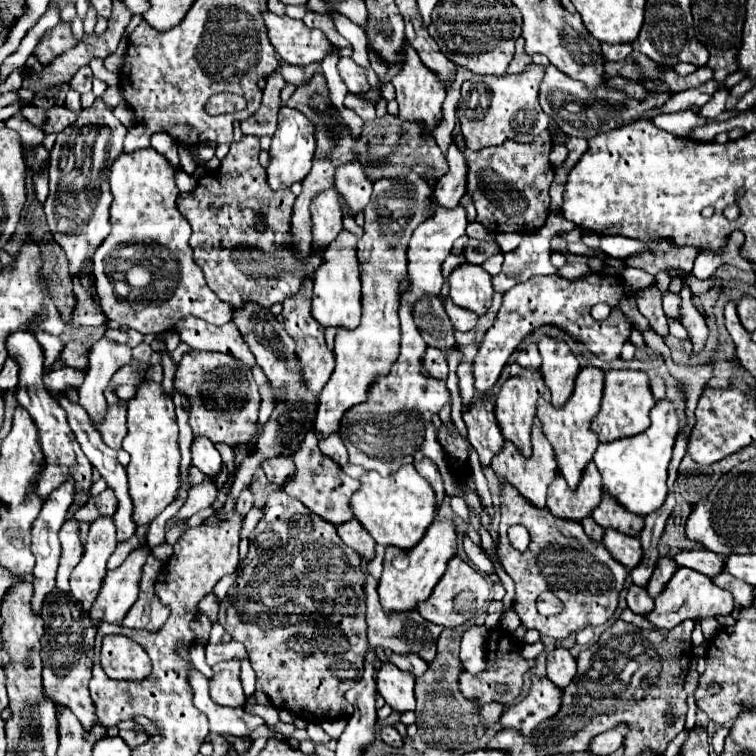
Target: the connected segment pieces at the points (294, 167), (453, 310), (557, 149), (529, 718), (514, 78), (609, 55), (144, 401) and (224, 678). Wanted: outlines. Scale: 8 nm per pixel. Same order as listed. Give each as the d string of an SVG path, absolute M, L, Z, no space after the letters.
M281 107L279 111L279 127L271 141L271 163L267 167L269 185L271 189L285 189L291 187L293 181L301 181L311 171L311 161L315 153L315 127L313 123L299 111Z
M447 297L447 299L443 299L443 303L445 303L445 311L447 311L447 315L449 315L449 319L453 321L453 327L457 329L457 331L469 331L469 329L473 329L475 325L477 325L477 315L475 313L471 313L469 309L459 309L453 301L451 301L451 297Z
M556 143L553 145L549 159L553 167L559 167L563 164L563 161L567 158L568 150L562 143Z
M531 675L531 689L527 697L523 697L517 705L507 707L499 721L503 727L515 729L523 733L523 737L531 739L543 721L559 713L561 697L563 691L555 689L555 685L551 685L547 677Z
M529 63L525 71L517 75L503 75L503 77L473 75L469 81L461 85L457 117L465 143L471 151L503 145L503 141L509 139L519 143L529 143L541 131L549 129L551 117L547 117L547 113L543 113L539 105L539 85L543 81L543 69L545 69L543 65Z
M601 43L601 49L603 49L603 59L605 61L621 61L631 53L633 47L631 45L607 45L607 43Z
M143 381L137 385L135 397L127 401L127 429L123 449L131 455L127 477L129 495L135 507L133 519L137 525L147 525L175 499L179 489L179 427L173 399L165 393L163 383Z
M223 661L211 667L213 677L209 679L211 699L219 705L241 707L245 703L245 695L239 681L239 661Z

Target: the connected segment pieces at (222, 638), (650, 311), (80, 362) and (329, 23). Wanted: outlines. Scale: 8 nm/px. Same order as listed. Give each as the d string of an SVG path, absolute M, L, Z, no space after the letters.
M213 623L211 635L209 635L209 643L225 643L225 641L231 641L231 635L219 623Z
M649 285L643 291L635 295L639 311L649 319L651 329L657 331L657 335L667 335L667 317L663 313L663 293L657 289L657 285Z
M69 341L63 347L63 353L59 355L59 359L67 365L67 367L75 367L81 371L87 371L89 365L89 357L87 357L87 347L79 341Z
M307 9L305 17L303 17L303 23L307 23L309 27L315 27L315 29L321 29L321 31L327 35L327 39L329 39L333 45L337 45L337 47L347 47L347 45L349 45L349 43L337 33L337 29L333 27L333 19L327 17L327 13L321 15L321 13L313 13L313 11Z

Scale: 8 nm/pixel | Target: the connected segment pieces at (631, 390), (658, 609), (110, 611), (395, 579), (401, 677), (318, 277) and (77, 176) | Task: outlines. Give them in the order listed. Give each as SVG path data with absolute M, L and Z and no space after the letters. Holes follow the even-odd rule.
M609 369L605 373L605 391L601 411L591 423L591 429L599 435L599 441L613 441L619 437L631 437L649 427L649 411L655 405L655 397L649 387L649 377L643 371L633 369Z
M679 567L665 585L663 593L655 597L655 609L647 613L645 619L649 619L649 623L657 629L673 629L685 619L705 619L705 617L715 617L719 613L729 615L733 609L735 609L735 601L729 591L713 585L713 581L709 577L703 577L701 573Z
M141 545L127 555L121 567L107 571L103 591L99 591L95 605L91 605L91 619L95 621L95 625L99 625L101 621L119 625L123 621L127 609L131 609L131 605L137 601L139 573L143 573L143 565L149 553L151 549L147 545Z
M437 517L431 523L427 533L415 547L411 549L387 547L387 553L383 559L383 575L379 579L379 599L385 613L415 609L419 601L425 601L431 595L437 581L443 577L447 561L455 557L455 553L457 553L457 527L453 521L441 519L441 517ZM397 557L405 559L405 567L393 567Z
M389 661L381 663L377 671L377 691L391 705L391 709L399 713L415 709L413 685L415 685L415 677L411 673L397 669Z
M341 231L339 237L321 253L321 263L315 269L313 303L311 313L323 327L347 327L353 329L361 319L361 271L357 261L357 235Z
M97 97L89 109L79 113L73 125L57 135L55 147L51 149L49 195L43 207L53 239L65 249L71 275L83 271L85 259L91 259L95 249L111 233L109 209L113 197L107 177L115 157L123 151L125 135L127 129L113 117L111 107Z

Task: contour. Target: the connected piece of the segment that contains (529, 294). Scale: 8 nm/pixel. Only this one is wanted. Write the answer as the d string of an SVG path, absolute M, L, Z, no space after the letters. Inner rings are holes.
M589 273L581 279L569 281L559 275L551 277L533 277L523 285L515 285L503 295L503 305L497 313L493 327L485 333L485 339L479 345L479 355L475 357L473 373L475 373L475 389L477 395L485 395L493 383L499 379L503 365L507 363L509 355L517 349L521 339L531 333L535 327L553 323L563 327L575 339L587 343L591 353L601 355L605 361L613 361L621 355L621 347L631 331L631 321L617 309L619 299L623 297L623 283L621 277L613 277L607 273ZM597 303L607 303L611 309L609 317L603 321L595 321L591 317L591 307Z

